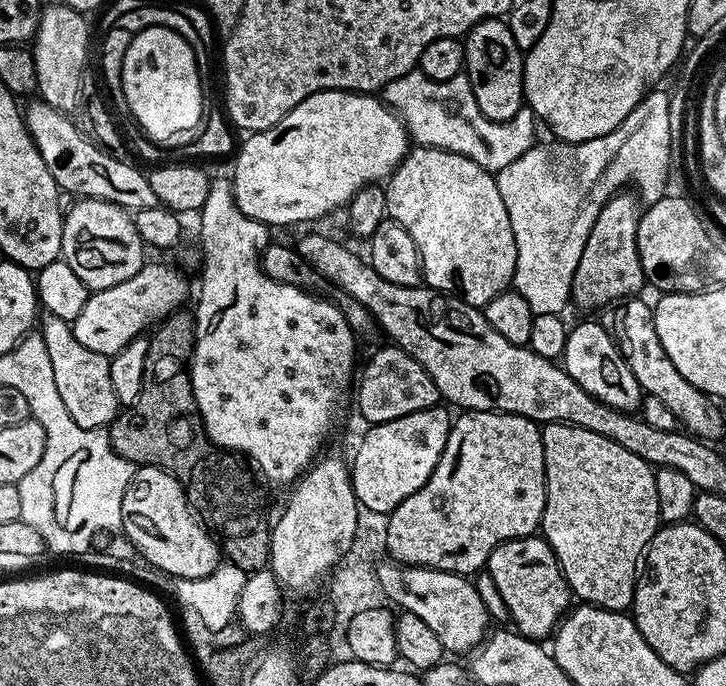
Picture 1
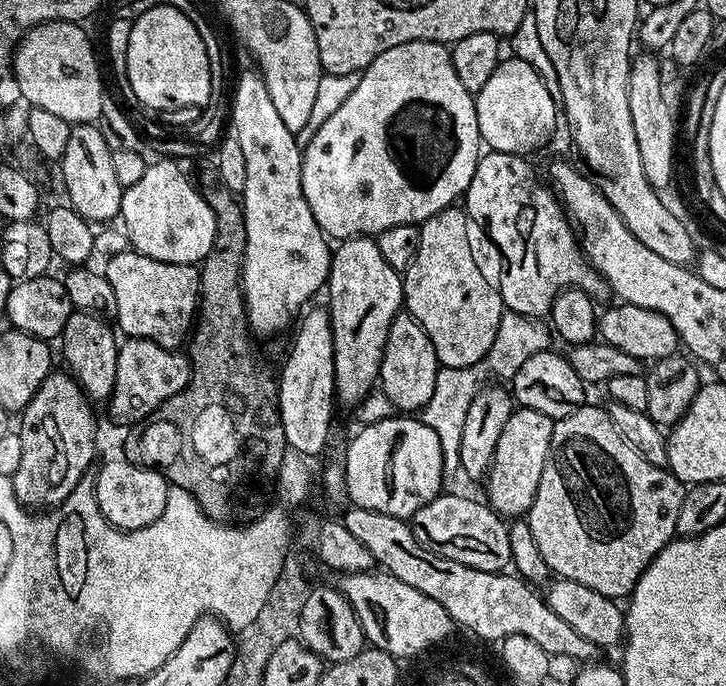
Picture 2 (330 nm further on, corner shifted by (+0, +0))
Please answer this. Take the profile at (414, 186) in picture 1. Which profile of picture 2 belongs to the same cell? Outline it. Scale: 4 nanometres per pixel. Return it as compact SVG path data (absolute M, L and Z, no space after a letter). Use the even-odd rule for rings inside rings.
M463 207L444 208L434 214L419 225L418 254L414 254L414 262L402 273L403 307L426 330L436 357L446 367L472 367L483 359L506 311L497 285L484 277L472 253L468 228L470 221Z

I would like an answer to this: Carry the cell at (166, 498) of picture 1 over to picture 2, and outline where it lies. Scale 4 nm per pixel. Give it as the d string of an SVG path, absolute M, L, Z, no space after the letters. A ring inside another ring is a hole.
M108 458L103 462L105 464L101 466L100 473L94 476L94 483L98 510L102 518L106 518L106 522L122 529L123 532L129 532L142 526L150 526L150 522L162 518L170 485L161 472L155 468L132 464L126 458Z

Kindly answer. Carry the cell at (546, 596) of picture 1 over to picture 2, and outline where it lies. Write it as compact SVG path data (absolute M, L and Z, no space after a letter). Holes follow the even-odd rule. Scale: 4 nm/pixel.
M441 494L418 509L410 517L410 523L418 542L427 544L432 551L454 562L462 562L474 570L503 573L512 563L508 524L505 517L487 503L479 504L468 496Z

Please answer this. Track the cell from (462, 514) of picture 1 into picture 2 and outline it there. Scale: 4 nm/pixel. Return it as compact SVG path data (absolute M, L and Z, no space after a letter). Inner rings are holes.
M517 407L510 414L502 434L498 437L498 446L494 450L492 467L486 477L488 484L487 503L505 518L523 517L534 502L538 482L542 478L542 466L550 450L550 438L554 420L538 410Z

